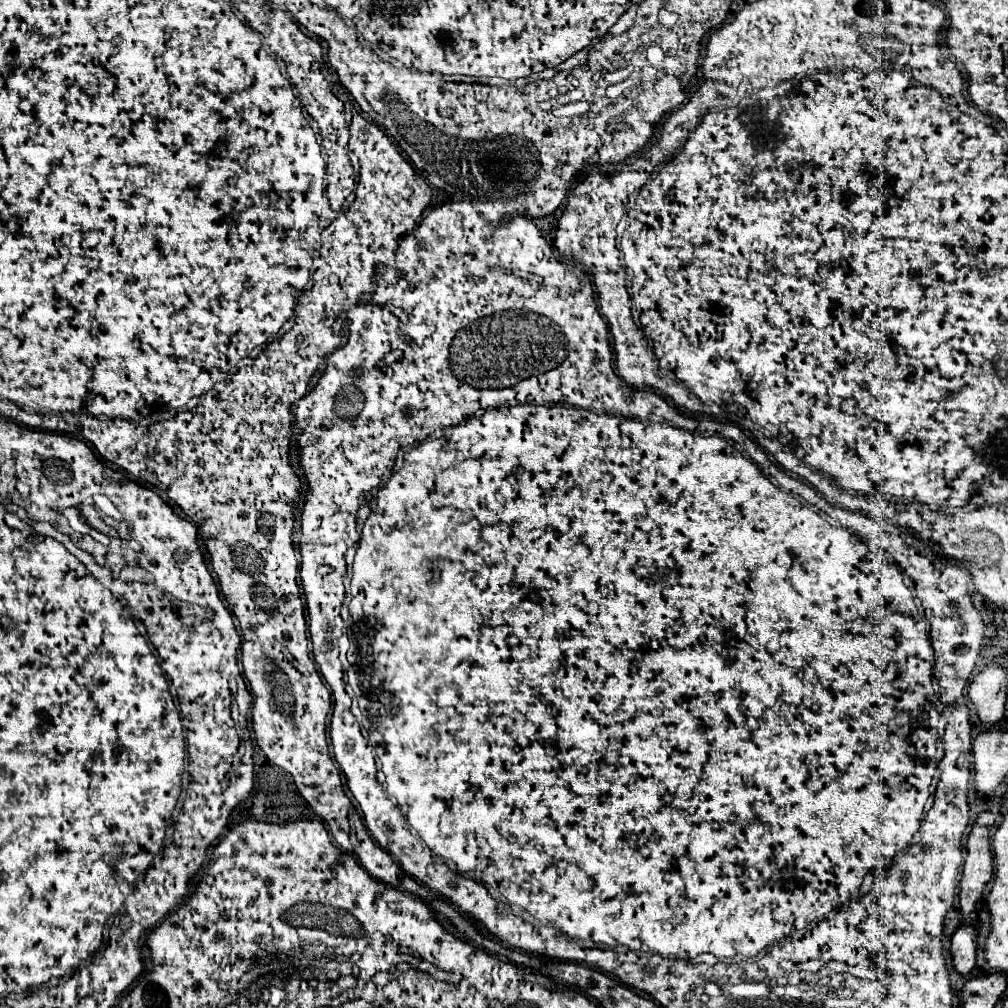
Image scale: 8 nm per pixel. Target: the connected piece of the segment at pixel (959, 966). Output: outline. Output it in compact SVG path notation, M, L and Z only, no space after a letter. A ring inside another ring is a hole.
M967 923L961 925L951 937L951 955L953 969L961 975L967 975L975 967L977 959L977 925Z

